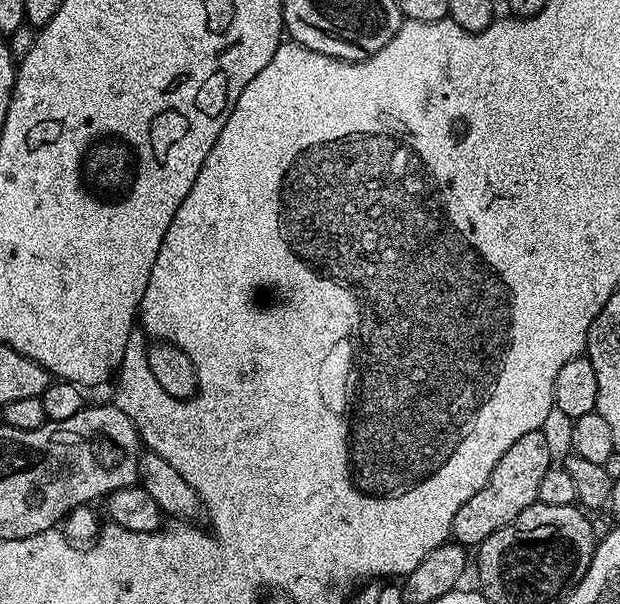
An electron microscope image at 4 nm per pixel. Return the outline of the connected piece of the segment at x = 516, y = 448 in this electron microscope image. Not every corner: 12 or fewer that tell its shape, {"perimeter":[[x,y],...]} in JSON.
{"perimeter":[[545,430],[524,433],[452,517],[466,549],[538,502]]}

